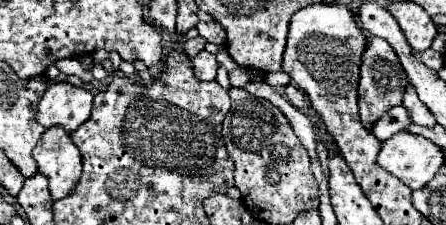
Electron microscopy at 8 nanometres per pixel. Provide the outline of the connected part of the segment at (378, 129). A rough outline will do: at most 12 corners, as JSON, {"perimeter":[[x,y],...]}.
{"perimeter":[[404,105],[386,111],[372,133],[386,141],[410,125]]}

